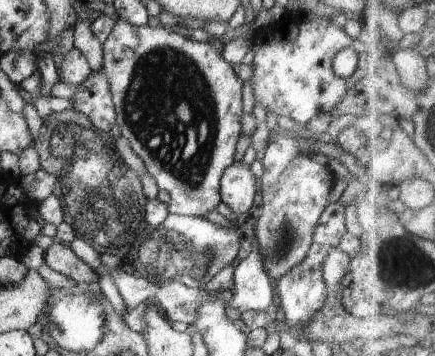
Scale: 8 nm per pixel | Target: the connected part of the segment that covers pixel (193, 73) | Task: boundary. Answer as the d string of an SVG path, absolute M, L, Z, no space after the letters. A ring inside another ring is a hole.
M121 16L115 23L115 26L113 26L111 34L105 39L102 47L104 52L103 74L109 80L111 96L117 112L116 122L120 128L121 135L127 138L131 148L143 160L147 172L155 179L159 190L169 192L169 212L171 214L203 218L207 212L211 212L211 210L215 210L219 206L219 202L221 202L219 192L221 177L225 170L234 163L233 156L235 156L235 150L237 150L239 137L242 135L241 117L243 113L242 96L244 82L233 71L232 64L229 64L221 56L222 49L215 48L213 44L191 40L191 38L171 32L170 29L165 27L137 26L127 22L127 20L123 20Z

